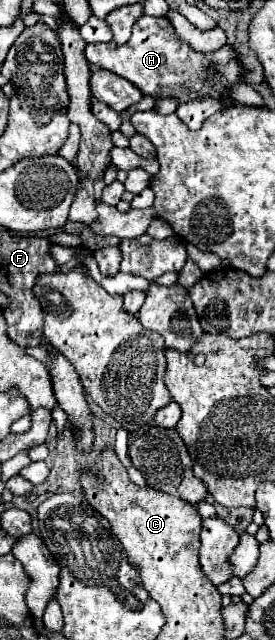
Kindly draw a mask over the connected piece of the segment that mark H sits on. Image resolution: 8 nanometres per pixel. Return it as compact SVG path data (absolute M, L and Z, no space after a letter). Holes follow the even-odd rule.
M140 16L134 24L132 38L124 46L114 44L88 44L86 58L90 64L96 64L104 70L110 70L128 82L132 82L144 96L152 98L176 98L180 104L196 98L216 98L224 102L226 108L234 106L230 98L230 88L242 82L246 68L242 66L234 46L222 46L214 52L196 52L188 42L180 40L174 32L174 26L168 18ZM214 68L214 72L210 72Z

